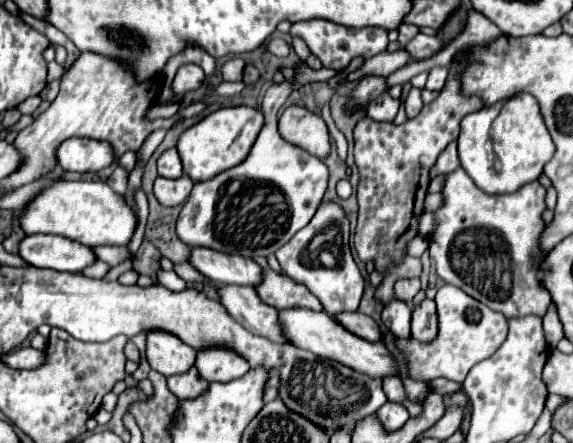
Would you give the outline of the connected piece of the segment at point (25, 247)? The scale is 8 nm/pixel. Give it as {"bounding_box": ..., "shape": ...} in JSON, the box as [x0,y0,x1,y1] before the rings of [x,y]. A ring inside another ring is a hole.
{"bounding_box":[19,235,95,273],"shape":[[[25,235],[19,243],[19,255],[25,263],[53,269],[79,273],[87,265],[95,263],[95,255],[89,247],[63,239],[59,235]]]}

